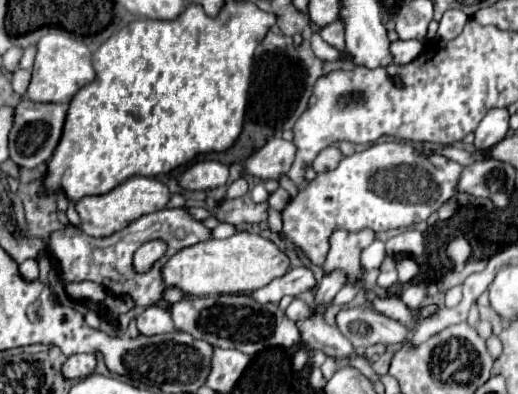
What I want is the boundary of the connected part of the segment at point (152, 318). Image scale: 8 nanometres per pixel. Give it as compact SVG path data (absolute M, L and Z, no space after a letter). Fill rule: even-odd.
M152 305L138 313L138 331L142 335L158 335L174 331L174 321L170 319L170 309L166 305Z

